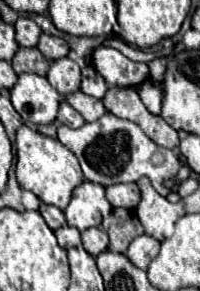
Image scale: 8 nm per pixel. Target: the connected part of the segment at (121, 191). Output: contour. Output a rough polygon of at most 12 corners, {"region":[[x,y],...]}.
{"region":[[137,183],[107,187],[113,207],[135,209],[141,199]]}

